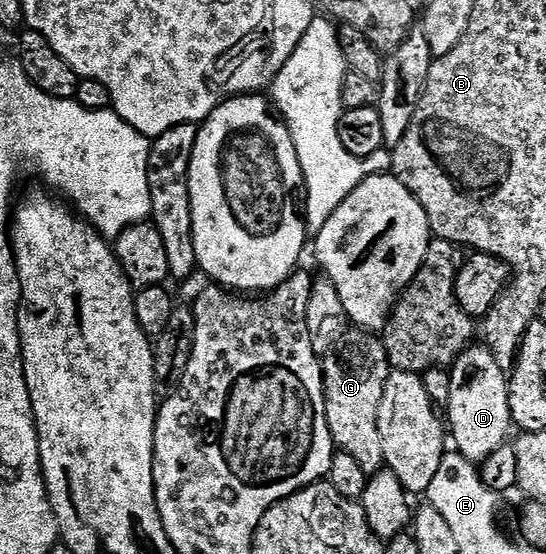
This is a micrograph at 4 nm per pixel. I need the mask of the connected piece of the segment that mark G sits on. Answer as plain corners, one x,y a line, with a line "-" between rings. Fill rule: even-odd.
346,330
323,359
327,429
338,452
347,454
366,475
372,477
385,467
383,441
379,437
379,405
391,374
385,344
372,331

